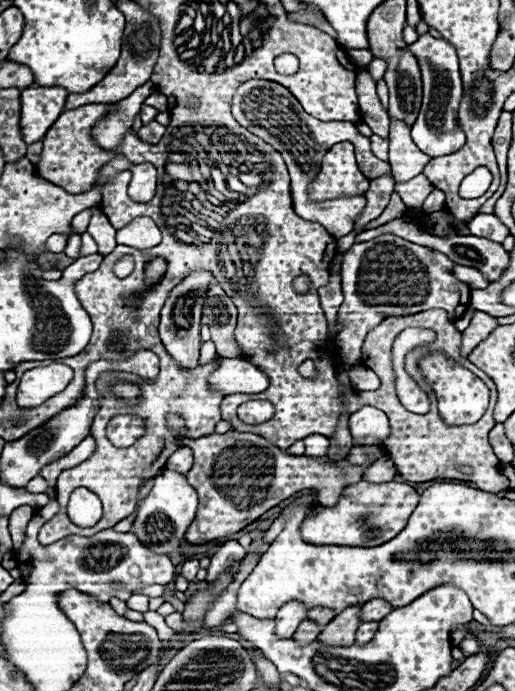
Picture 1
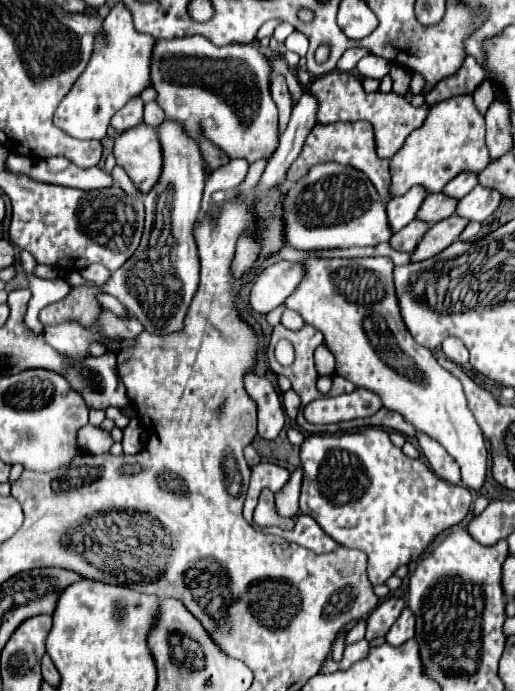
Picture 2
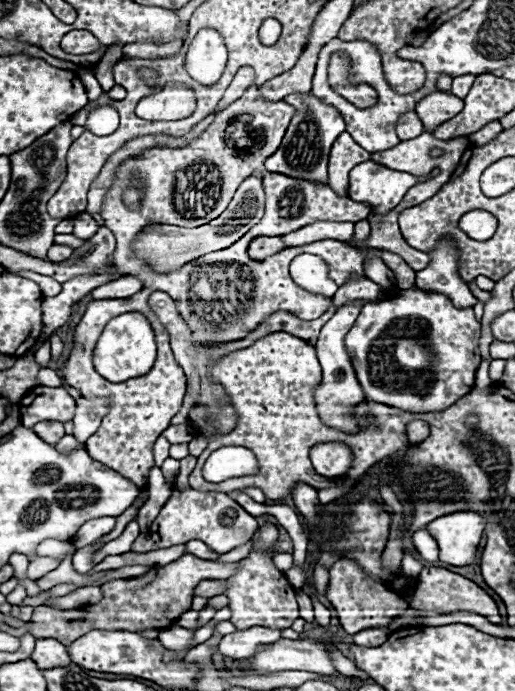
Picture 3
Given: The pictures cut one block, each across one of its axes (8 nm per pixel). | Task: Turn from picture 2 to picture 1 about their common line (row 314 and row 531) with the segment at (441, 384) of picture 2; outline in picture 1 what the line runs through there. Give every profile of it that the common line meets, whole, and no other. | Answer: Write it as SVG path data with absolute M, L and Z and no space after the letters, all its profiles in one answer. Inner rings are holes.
M358 482L356 486L348 486L342 492L340 502L334 508L326 508L324 512L310 516L302 522L302 538L310 544L336 544L336 546L380 546L392 540L408 522L410 514L418 506L418 492L400 482L372 484Z

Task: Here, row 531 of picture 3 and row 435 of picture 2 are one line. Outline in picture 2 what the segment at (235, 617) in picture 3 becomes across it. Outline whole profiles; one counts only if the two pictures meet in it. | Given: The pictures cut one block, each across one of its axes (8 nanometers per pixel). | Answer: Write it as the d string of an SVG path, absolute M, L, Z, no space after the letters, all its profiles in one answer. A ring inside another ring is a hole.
M258 374L246 376L244 386L250 398L254 398L254 402L258 404L258 436L266 440L274 440L286 422L286 412L282 408L282 400L278 392L266 378Z

